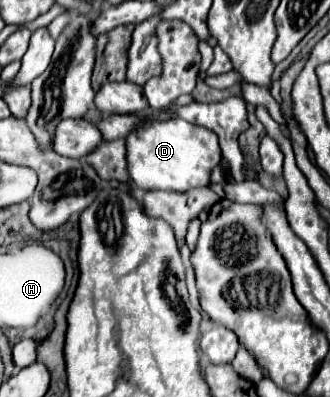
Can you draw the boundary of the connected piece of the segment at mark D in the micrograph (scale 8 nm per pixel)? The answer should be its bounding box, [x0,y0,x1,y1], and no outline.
[127,119,221,191]

